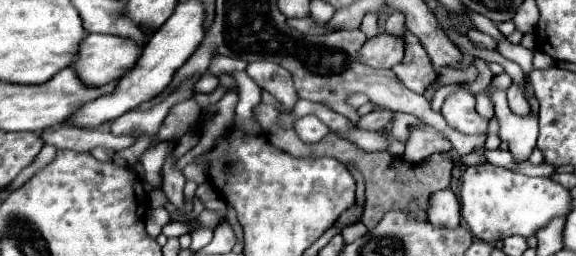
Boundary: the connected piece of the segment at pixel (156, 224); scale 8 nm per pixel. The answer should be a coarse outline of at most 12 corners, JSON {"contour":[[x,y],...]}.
{"contour":[[150,208],[146,217],[149,236],[159,236],[171,221],[165,208]]}

